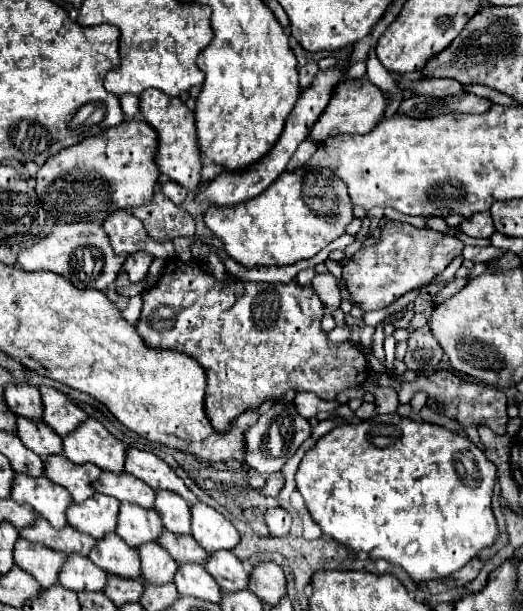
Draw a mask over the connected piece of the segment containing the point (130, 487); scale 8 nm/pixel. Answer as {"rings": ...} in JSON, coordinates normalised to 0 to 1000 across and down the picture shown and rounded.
{"rings":[[[195,771],[187,781],[187,791],[180,791],[180,800],[199,810],[214,810],[226,820],[249,820],[264,823],[279,833],[294,830],[294,804],[291,797],[279,797],[268,784],[256,784],[249,774],[218,777],[214,771]]]}

